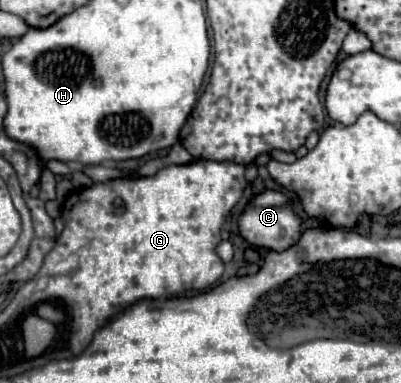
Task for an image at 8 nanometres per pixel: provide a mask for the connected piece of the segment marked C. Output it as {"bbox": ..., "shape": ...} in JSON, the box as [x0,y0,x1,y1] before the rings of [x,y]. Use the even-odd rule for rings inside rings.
{"bbox":[238,191,300,251],"shape":[[[266,191],[254,197],[254,201],[242,211],[242,215],[238,217],[238,229],[252,247],[282,251],[282,245],[284,249],[288,249],[300,237],[300,217],[294,213],[290,201],[282,193]],[[282,235],[284,235],[284,243],[282,243]]]}

